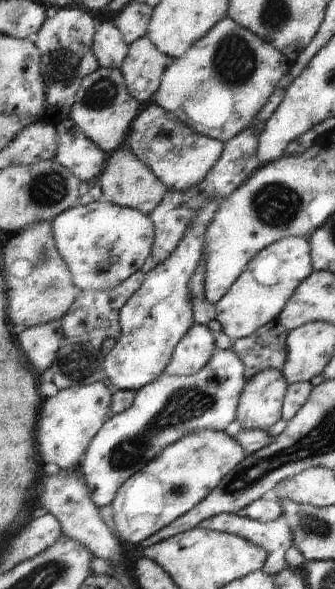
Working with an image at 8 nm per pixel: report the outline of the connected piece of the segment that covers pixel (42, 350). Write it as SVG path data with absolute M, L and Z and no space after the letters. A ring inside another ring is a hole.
M60 320L26 328L17 335L23 353L29 357L37 373L49 369L56 360L59 348L65 342Z

